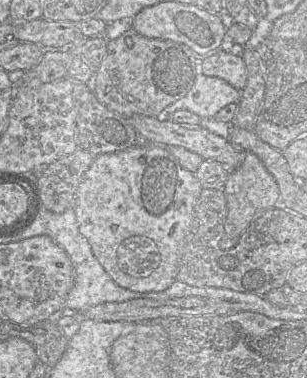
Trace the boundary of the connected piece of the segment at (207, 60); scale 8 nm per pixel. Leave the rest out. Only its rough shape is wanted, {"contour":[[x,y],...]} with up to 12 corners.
{"contour":[[219,49],[203,57],[201,73],[239,91],[247,81],[241,55]]}

